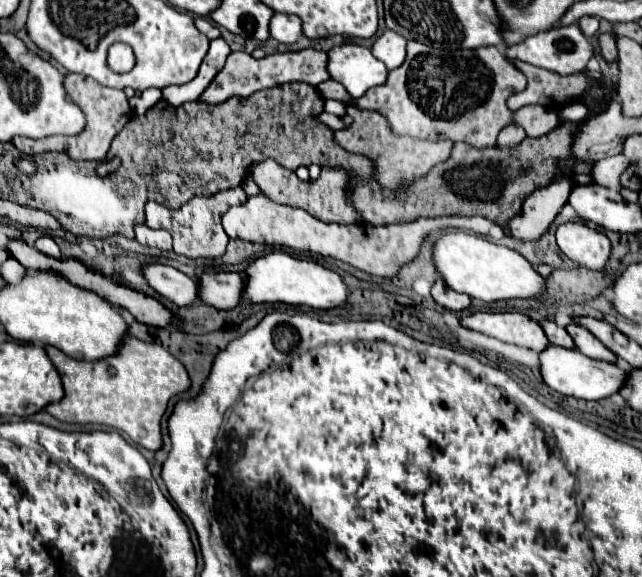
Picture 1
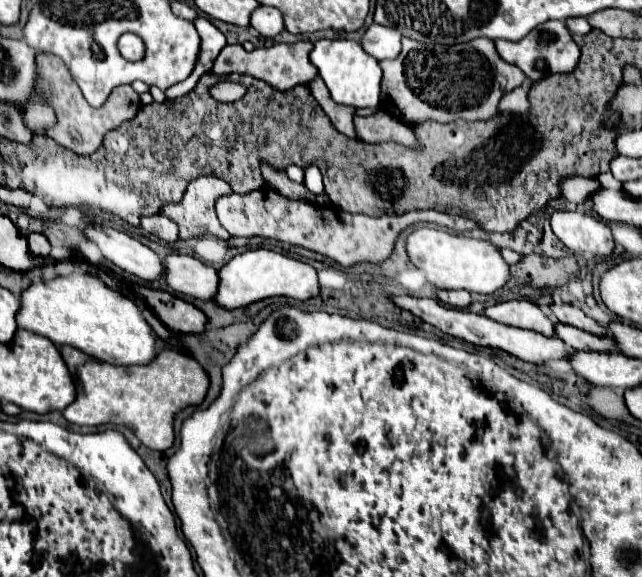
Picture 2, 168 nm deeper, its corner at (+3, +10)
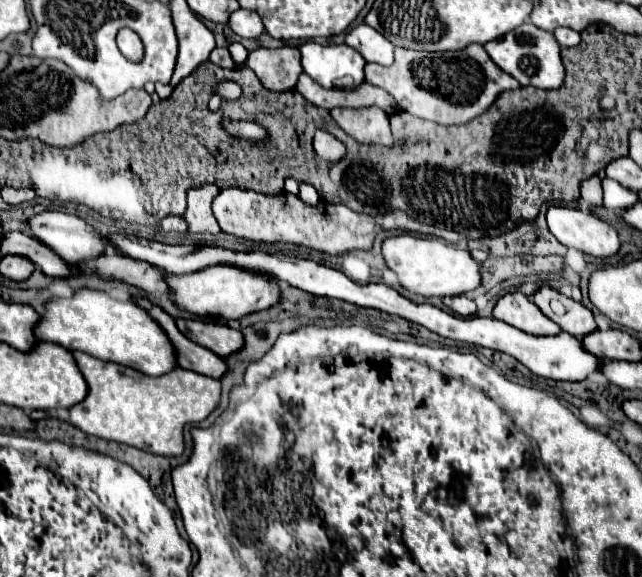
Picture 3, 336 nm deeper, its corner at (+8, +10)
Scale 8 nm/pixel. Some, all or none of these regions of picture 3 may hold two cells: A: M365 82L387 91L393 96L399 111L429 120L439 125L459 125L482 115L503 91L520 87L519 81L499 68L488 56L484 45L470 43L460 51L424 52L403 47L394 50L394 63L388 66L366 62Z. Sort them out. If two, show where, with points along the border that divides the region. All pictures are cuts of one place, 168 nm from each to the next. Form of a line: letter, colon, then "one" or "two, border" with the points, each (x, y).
A: one

